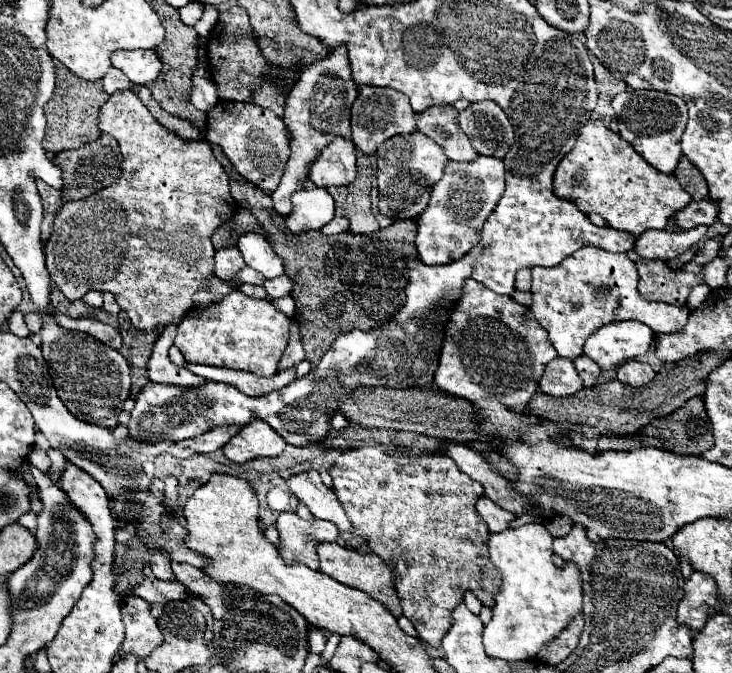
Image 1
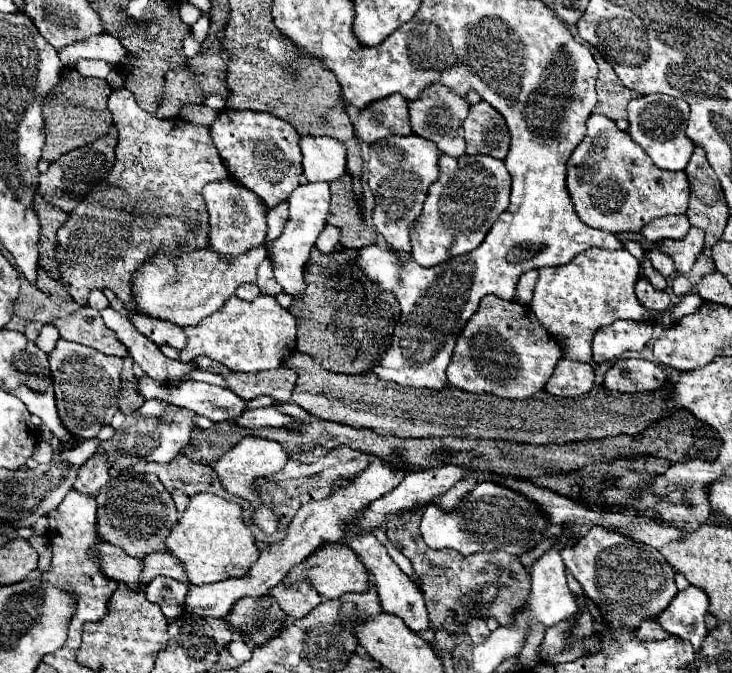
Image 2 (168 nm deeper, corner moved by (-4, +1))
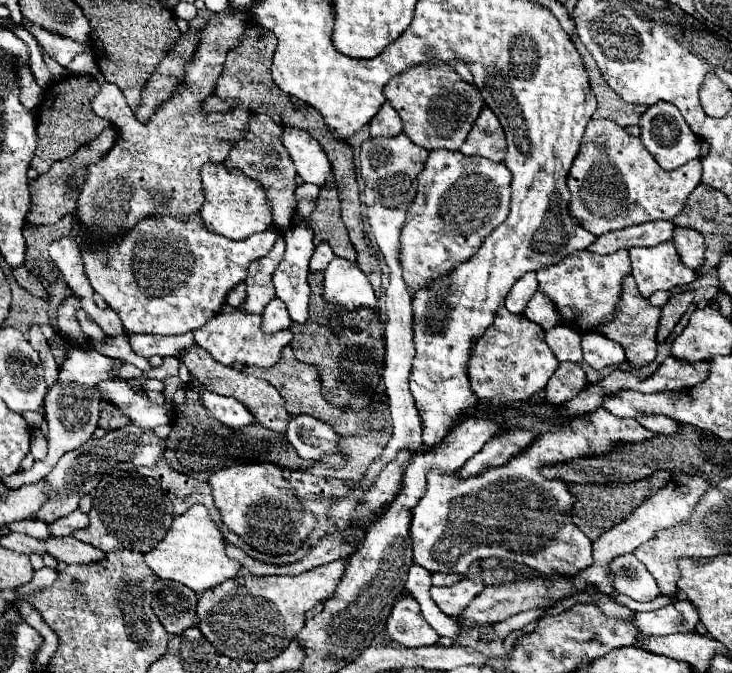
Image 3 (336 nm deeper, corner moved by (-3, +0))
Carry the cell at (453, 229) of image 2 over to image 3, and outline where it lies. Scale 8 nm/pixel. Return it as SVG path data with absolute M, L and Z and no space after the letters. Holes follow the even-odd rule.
M448 149L430 151L424 169L418 173L418 193L400 231L400 265L410 295L428 287L434 279L450 275L460 263L468 261L480 249L482 241L490 235L492 229L506 221L510 207L510 181L512 173L504 163L494 163L484 157L468 157L460 151Z

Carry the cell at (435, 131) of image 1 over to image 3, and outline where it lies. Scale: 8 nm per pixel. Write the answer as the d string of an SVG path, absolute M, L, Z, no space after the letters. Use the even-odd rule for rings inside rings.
M422 63L402 71L386 83L384 97L402 117L404 133L412 139L412 143L424 147L426 151L458 151L484 109L480 91L472 83L462 81L450 63Z

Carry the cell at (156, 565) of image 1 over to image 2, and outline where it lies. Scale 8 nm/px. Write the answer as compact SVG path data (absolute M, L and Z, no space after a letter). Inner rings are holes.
M159 576L159 578L149 582L149 586L145 590L145 596L147 596L149 602L155 602L155 604L161 606L167 620L175 620L183 610L181 606L185 602L187 590L189 588L183 582Z

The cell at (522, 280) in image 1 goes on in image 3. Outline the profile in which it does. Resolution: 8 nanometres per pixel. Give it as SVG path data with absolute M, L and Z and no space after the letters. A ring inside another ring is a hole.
M526 273L508 293L506 297L506 309L510 313L522 313L524 307L528 305L530 297L536 293L538 289L538 281L536 281L536 273Z

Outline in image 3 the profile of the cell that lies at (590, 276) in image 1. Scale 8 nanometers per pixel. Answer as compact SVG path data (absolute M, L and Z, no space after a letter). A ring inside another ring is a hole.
M628 249L610 255L594 255L590 251L578 251L574 255L564 257L556 265L536 271L536 275L538 275L538 289L554 301L564 323L582 333L614 317L616 303L620 301L622 279L630 275L630 269L632 267Z

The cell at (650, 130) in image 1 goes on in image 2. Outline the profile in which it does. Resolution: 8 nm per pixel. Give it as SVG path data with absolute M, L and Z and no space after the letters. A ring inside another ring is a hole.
M647 94L637 96L627 106L629 112L629 134L631 138L651 156L653 164L663 170L685 170L691 154L693 144L685 136L685 126L689 118L689 104L681 98L663 96L663 94Z

